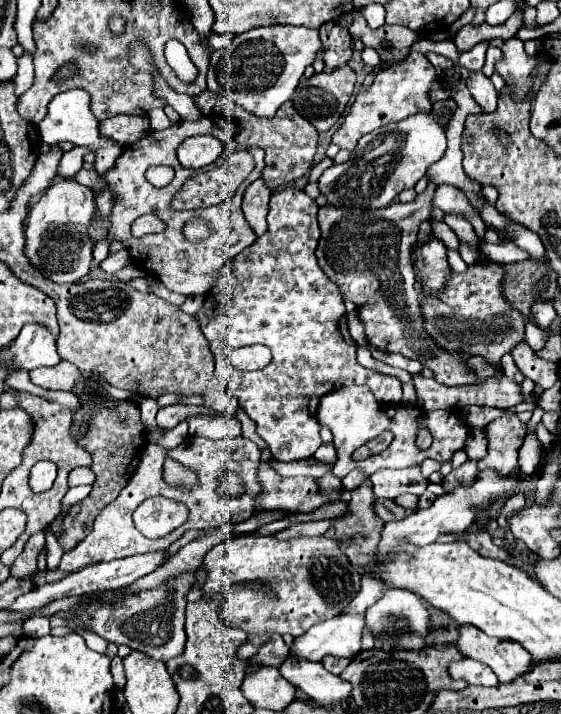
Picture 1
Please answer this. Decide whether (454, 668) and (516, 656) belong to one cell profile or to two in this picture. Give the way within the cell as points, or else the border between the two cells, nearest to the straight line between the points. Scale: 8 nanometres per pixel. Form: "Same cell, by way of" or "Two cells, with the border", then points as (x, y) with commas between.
Two cells, with the border (462, 657), (487, 664), (493, 670), (494, 675), (497, 675), (500, 683)

